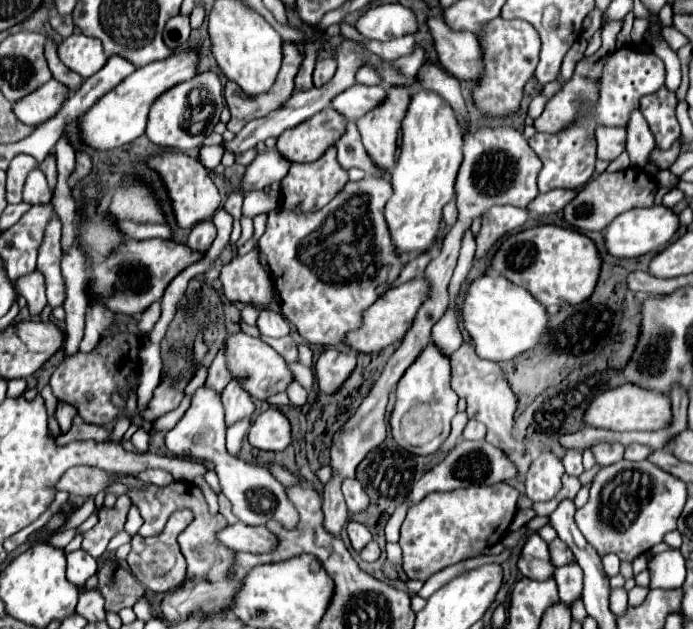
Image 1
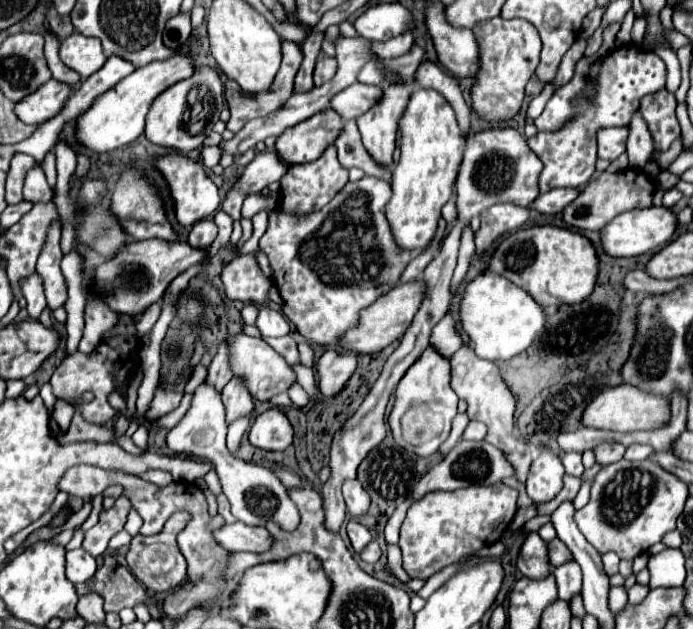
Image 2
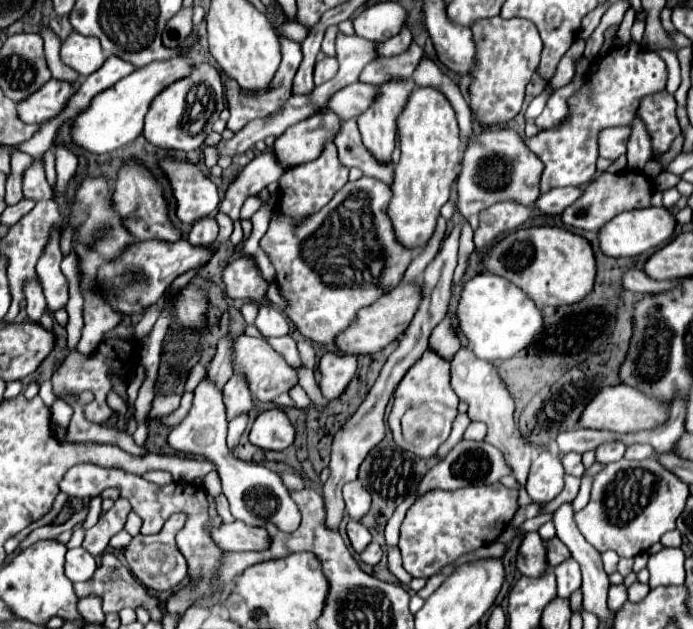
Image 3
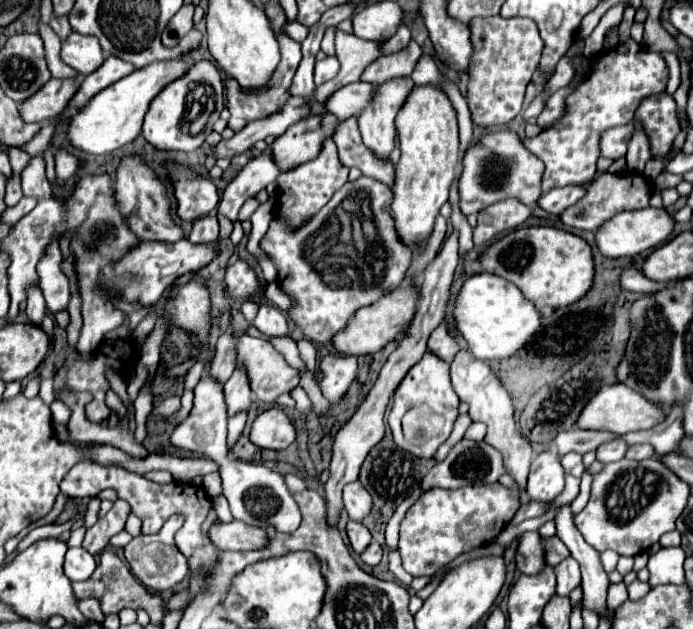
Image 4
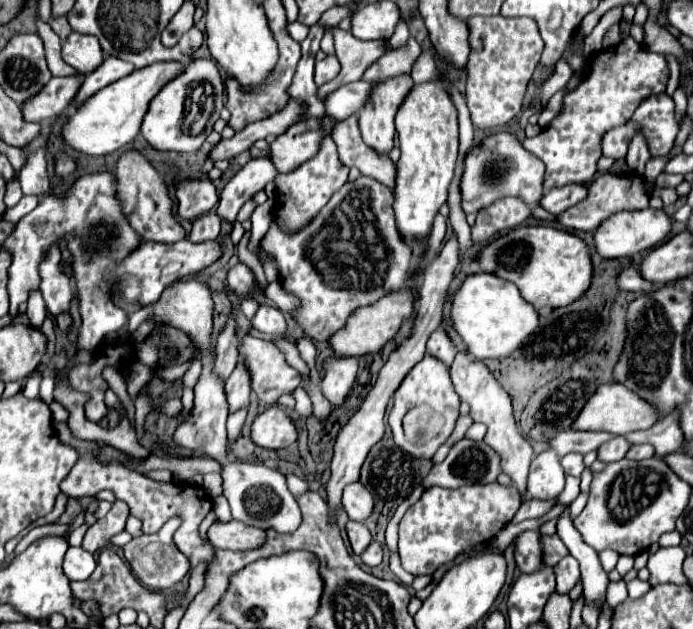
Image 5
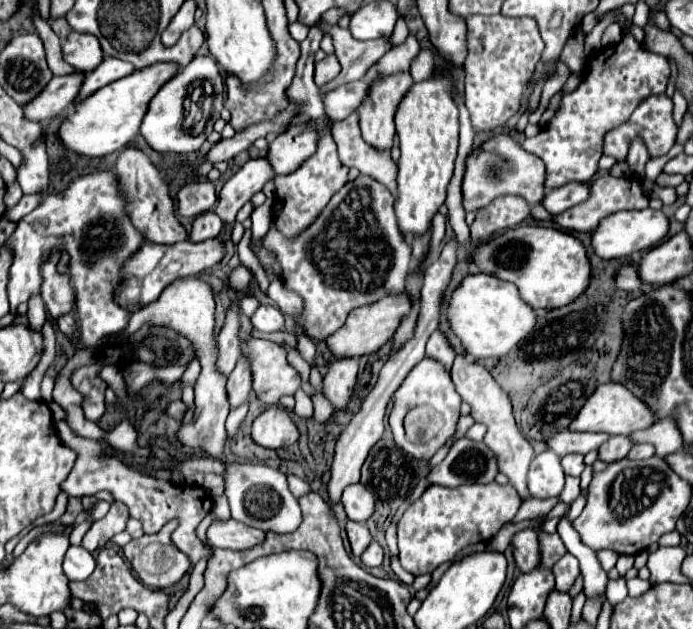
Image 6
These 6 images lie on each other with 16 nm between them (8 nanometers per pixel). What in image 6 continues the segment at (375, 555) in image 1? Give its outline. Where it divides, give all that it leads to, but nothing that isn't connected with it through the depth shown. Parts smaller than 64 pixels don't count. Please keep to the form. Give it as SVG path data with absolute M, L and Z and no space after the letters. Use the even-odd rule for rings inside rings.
M372 542L366 552L362 554L362 564L368 566L368 568L374 568L374 566L380 566L382 560L384 560L384 552L382 552L382 546L378 542Z

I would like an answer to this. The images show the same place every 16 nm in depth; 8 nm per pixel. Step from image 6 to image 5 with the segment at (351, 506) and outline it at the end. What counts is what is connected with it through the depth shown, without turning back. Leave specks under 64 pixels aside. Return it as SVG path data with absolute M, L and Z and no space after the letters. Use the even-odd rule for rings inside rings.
M354 482L354 484L348 484L344 488L342 504L344 504L344 510L348 512L350 520L364 522L372 514L374 498L372 498L372 494L360 482Z

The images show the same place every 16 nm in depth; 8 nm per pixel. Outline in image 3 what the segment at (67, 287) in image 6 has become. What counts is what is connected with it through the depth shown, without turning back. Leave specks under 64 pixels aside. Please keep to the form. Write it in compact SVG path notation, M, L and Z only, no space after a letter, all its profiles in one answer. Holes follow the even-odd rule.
M54 232L52 240L48 242L48 248L44 248L44 254L38 262L38 276L42 282L42 290L50 312L66 308L66 302L68 302L68 280L62 276L62 270L60 270L62 252L60 252L58 240L60 236Z

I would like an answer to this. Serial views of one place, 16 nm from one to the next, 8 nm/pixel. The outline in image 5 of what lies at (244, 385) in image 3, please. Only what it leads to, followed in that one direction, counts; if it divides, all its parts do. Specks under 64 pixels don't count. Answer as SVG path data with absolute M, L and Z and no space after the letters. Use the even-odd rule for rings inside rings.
M238 360L232 376L226 382L226 396L230 410L238 410L240 406L246 406L250 402L250 372L244 360Z

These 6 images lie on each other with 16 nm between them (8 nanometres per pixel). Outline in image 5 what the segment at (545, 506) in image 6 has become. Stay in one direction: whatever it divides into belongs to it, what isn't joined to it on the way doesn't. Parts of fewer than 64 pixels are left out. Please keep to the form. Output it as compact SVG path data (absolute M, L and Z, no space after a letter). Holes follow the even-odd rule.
M552 498L552 500L526 500L522 506L520 506L520 510L518 510L518 514L514 516L514 524L522 518L522 520L526 520L526 518L540 518L540 516L544 516L546 512L550 512L550 508L556 504L556 498Z

